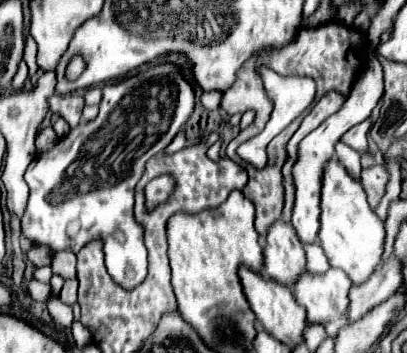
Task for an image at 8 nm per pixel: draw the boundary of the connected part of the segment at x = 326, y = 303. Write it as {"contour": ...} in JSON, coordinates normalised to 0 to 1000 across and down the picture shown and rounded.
{"contour":[[[806,762],[791,779],[747,768],[732,785],[732,796],[722,796],[717,830],[722,830],[722,847],[752,875],[757,904],[767,915],[791,915],[801,926],[806,949],[811,955],[826,955],[830,938],[850,915],[850,870],[855,870],[855,824],[860,824],[860,807],[865,807],[865,796],[860,796],[860,785],[840,762]]]}

